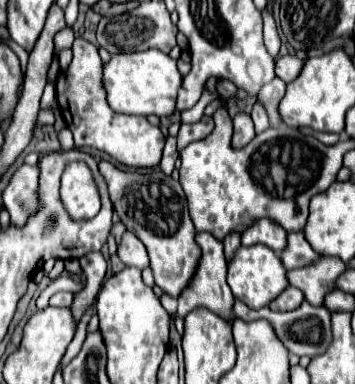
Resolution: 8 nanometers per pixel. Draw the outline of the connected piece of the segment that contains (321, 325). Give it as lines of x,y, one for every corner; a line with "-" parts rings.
235,301
233,309
235,309
235,317
239,317
243,321
267,319
271,323
271,327
275,329
275,335
279,337
279,341
283,341
287,351
293,355
315,357
315,355
325,353
331,343
331,313
325,307
315,307
307,301
303,301
303,305
299,305
299,309
281,313
281,311
271,311
269,307
263,307
263,311
253,311
247,305
243,305
241,301

